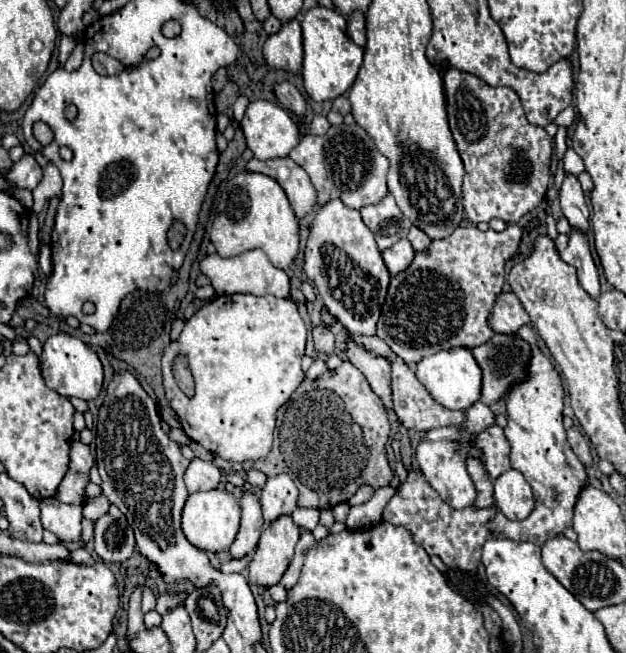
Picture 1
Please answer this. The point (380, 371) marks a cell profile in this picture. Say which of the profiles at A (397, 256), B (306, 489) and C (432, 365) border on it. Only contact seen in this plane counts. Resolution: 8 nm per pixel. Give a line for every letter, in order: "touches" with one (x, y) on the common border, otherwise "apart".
A: apart
B: touches (368, 382)
C: apart

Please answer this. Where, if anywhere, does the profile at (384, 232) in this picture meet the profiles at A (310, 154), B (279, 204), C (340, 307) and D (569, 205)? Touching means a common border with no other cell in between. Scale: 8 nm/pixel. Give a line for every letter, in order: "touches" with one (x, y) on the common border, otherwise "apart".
A: touches (375, 203)
B: apart
C: touches (369, 230)
D: apart

